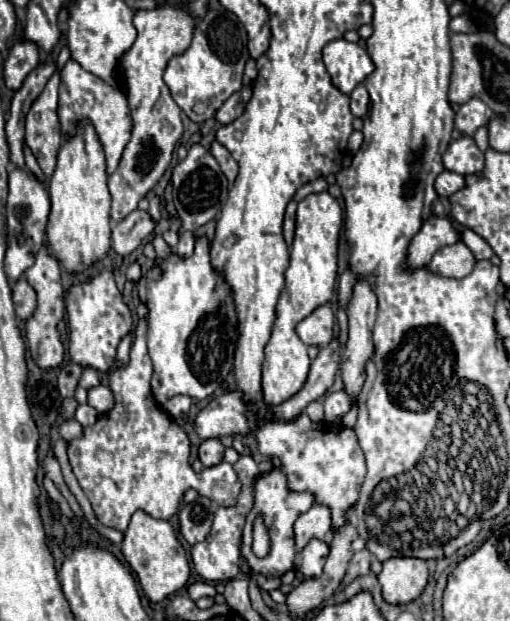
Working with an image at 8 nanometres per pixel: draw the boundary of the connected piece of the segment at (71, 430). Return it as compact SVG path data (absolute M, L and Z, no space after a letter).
M65 421L61 427L59 427L59 435L65 439L65 441L71 441L75 437L81 435L81 425L77 421Z

